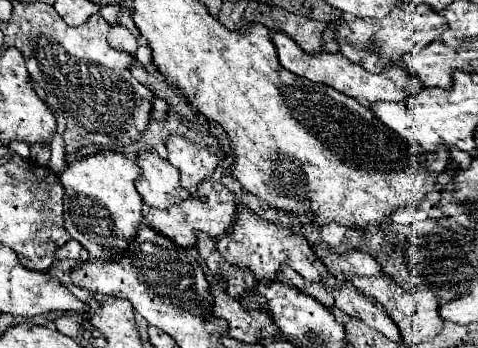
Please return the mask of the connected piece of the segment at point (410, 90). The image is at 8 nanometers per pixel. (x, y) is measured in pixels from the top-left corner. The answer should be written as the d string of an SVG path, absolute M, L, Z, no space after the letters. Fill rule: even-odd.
M272 30L272 42L276 46L278 56L284 60L284 68L290 70L292 74L298 74L302 78L308 78L312 82L318 84L326 84L336 88L338 92L358 100L360 104L370 106L372 102L400 102L404 98L410 98L414 94L418 94L422 90L422 84L418 80L418 76L412 76L408 70L398 68L398 66L388 66L386 70L382 70L380 74L370 74L368 70L360 68L358 64L348 62L342 54L316 54L316 56L308 56L306 52L300 52L300 48L296 48L296 44L292 44L292 40L288 40L288 36Z

